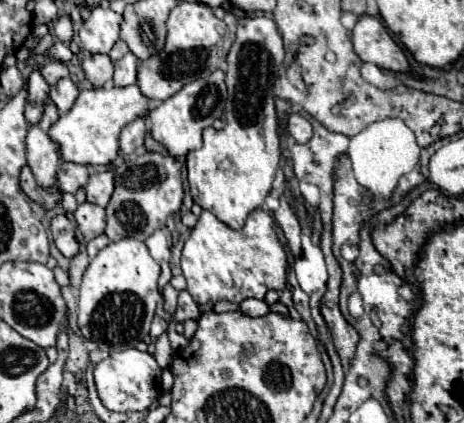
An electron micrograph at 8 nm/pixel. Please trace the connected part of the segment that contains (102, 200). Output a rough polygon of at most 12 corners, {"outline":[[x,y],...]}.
{"outline":[[99,171],[85,187],[87,203],[107,207],[113,173]]}

